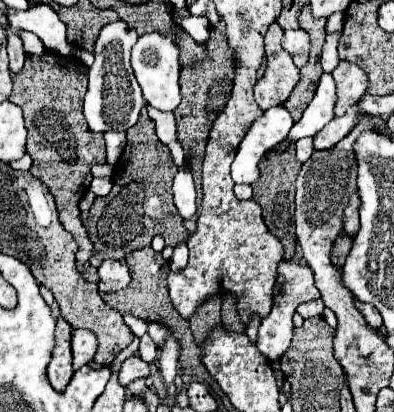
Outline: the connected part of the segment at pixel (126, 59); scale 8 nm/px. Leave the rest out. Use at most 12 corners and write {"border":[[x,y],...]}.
{"border":[[106,24],[94,46],[84,116],[128,130],[146,106],[130,66],[136,30]]}

